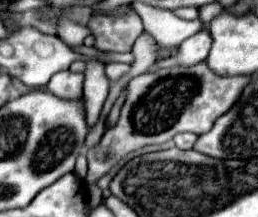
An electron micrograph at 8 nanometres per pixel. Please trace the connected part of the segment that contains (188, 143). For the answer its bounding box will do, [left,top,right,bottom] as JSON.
[173,132,197,150]

